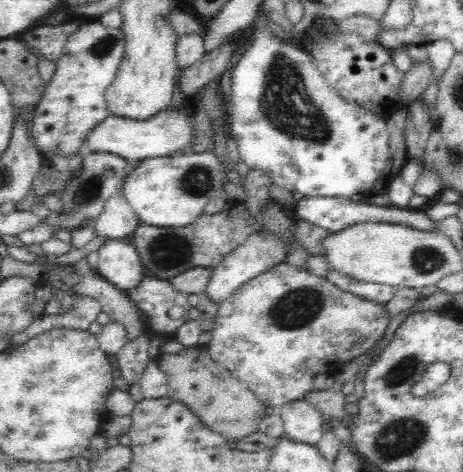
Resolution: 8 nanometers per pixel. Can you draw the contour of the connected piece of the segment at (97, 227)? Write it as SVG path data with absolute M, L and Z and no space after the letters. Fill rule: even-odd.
M120 188L105 205L100 216L92 223L94 239L128 239L134 235L141 221L124 201Z

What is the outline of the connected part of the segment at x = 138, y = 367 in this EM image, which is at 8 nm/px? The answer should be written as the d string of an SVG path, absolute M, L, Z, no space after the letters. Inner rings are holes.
M141 335L137 340L123 346L118 352L117 369L120 376L126 380L126 384L132 386L139 384L144 370L150 361L150 353L148 350L148 342L151 335Z

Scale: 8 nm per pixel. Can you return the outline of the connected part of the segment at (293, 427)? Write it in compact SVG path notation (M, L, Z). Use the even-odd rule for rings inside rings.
M306 399L293 400L277 408L283 422L283 434L298 442L317 445L322 438L325 416Z

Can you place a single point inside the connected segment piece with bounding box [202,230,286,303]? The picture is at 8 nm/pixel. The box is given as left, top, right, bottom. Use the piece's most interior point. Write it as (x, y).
(262, 251)

